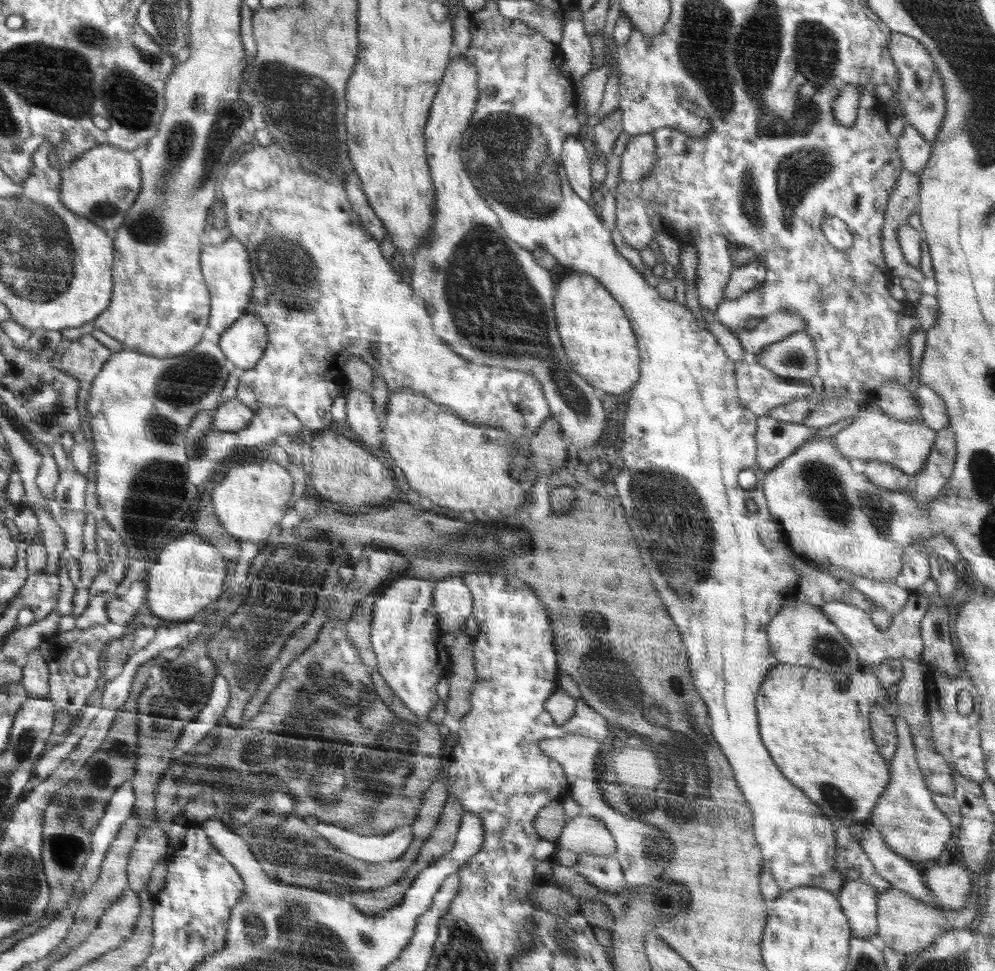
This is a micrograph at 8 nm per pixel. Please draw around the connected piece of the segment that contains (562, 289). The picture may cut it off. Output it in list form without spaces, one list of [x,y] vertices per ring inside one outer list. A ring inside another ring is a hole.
[[[567,270],[564,274],[566,274],[566,278],[554,287],[553,307],[556,312],[556,320],[558,320],[557,329],[572,368],[590,386],[604,390],[600,394],[608,393],[617,396],[632,390],[632,386],[637,384],[638,374],[640,374],[640,356],[636,335],[624,309],[592,275]]]

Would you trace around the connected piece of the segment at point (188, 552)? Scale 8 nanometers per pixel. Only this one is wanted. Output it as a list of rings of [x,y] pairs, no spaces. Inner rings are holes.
[[[194,534],[180,536],[167,544],[158,560],[150,565],[147,574],[146,602],[152,614],[174,622],[184,622],[190,620],[204,606],[214,602],[220,596],[226,578],[226,566],[220,553],[209,540],[202,540]]]

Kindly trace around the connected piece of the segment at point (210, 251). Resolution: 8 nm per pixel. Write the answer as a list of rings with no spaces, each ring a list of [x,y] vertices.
[[[231,236],[217,245],[206,245],[200,253],[200,270],[204,280],[211,289],[211,318],[208,328],[216,328],[216,332],[226,332],[244,313],[244,308],[251,302],[251,292],[254,288],[254,272],[250,268],[248,251],[242,243]]]

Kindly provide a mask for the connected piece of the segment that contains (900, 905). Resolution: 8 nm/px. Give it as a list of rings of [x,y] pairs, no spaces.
[[[890,888],[886,892],[879,893],[876,901],[877,936],[881,946],[890,947],[904,955],[921,953],[937,939],[941,932],[970,925],[976,918],[979,907],[975,898],[970,896],[960,911],[940,912],[910,897],[907,892]]]

